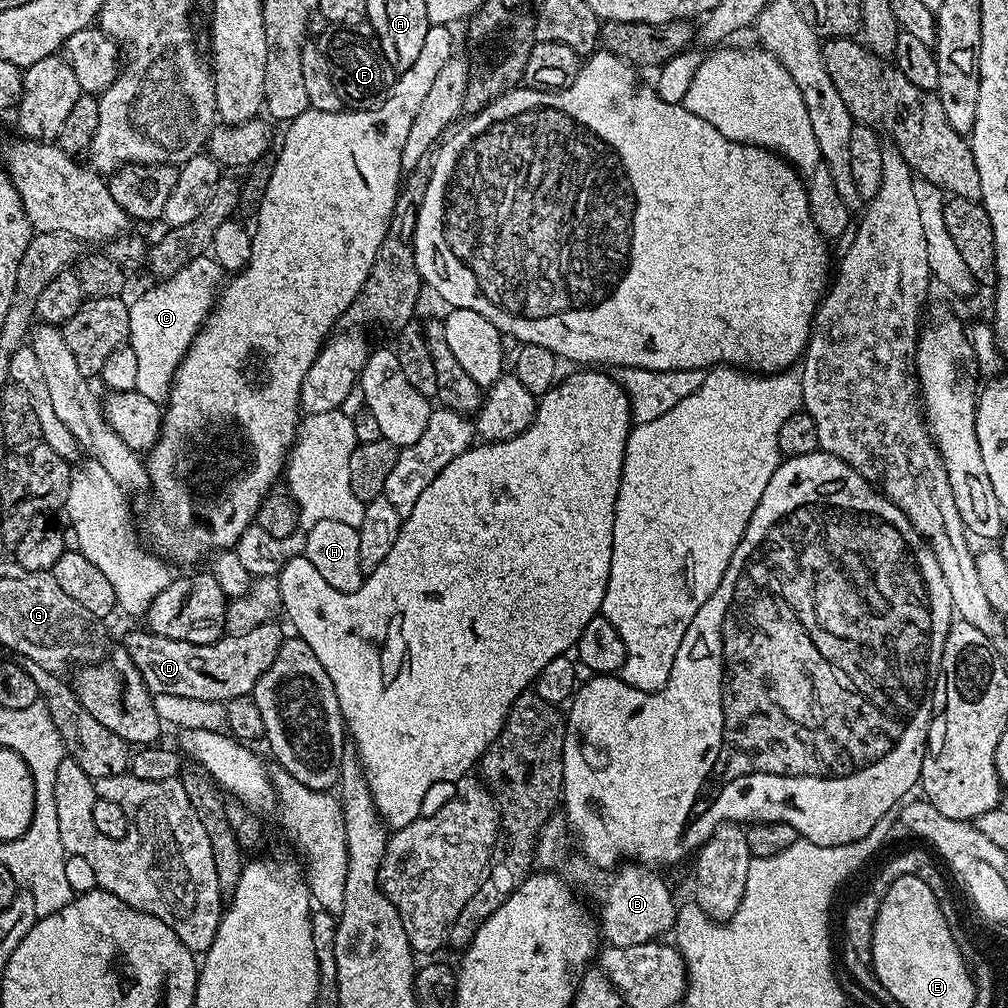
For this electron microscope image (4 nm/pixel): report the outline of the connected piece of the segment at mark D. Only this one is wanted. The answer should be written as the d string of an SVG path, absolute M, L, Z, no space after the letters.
M273 622L258 625L249 633L225 634L209 644L175 640L143 630L130 633L122 640L122 647L130 654L130 662L134 662L138 674L142 674L142 682L153 697L177 696L223 704L230 698L251 694L258 678L270 670L270 664L286 638L278 625Z

